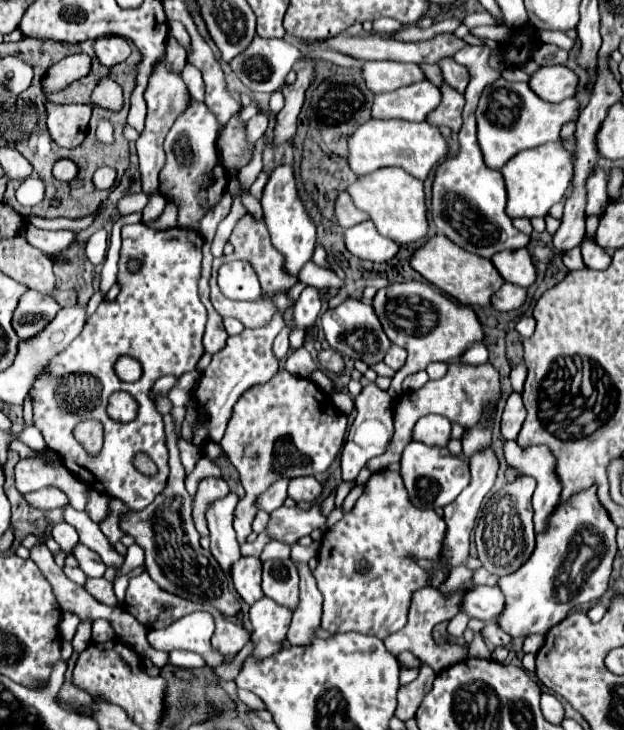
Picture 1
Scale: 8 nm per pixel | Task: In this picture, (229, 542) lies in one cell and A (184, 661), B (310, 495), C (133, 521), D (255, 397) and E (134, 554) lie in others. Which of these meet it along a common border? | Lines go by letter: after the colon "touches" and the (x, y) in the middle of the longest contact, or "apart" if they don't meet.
A: apart
B: apart
C: touches (218, 562)
D: touches (233, 522)
E: apart

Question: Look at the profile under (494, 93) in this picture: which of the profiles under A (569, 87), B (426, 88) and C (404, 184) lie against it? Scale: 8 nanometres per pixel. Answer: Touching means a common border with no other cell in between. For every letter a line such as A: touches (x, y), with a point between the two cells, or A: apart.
A: touches (542, 98)
B: apart
C: apart

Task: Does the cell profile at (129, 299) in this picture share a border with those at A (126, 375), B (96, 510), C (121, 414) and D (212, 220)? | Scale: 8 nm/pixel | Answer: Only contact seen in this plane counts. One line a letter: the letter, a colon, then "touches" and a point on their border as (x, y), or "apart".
A: touches (120, 378)
B: touches (99, 491)
C: touches (134, 400)
D: touches (201, 235)

